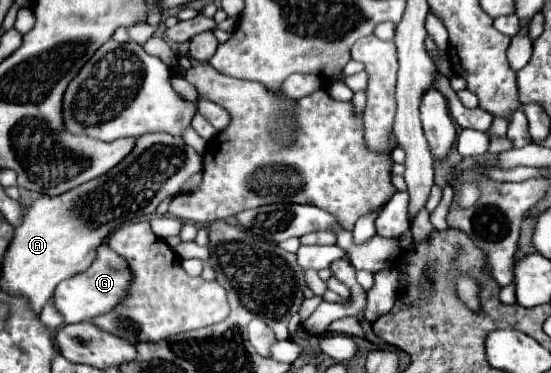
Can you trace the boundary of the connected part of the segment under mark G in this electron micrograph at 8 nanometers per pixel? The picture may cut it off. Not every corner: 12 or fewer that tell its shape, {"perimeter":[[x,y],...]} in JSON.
{"perimeter":[[102,244],[84,274],[56,286],[66,324],[114,310],[132,270]]}

